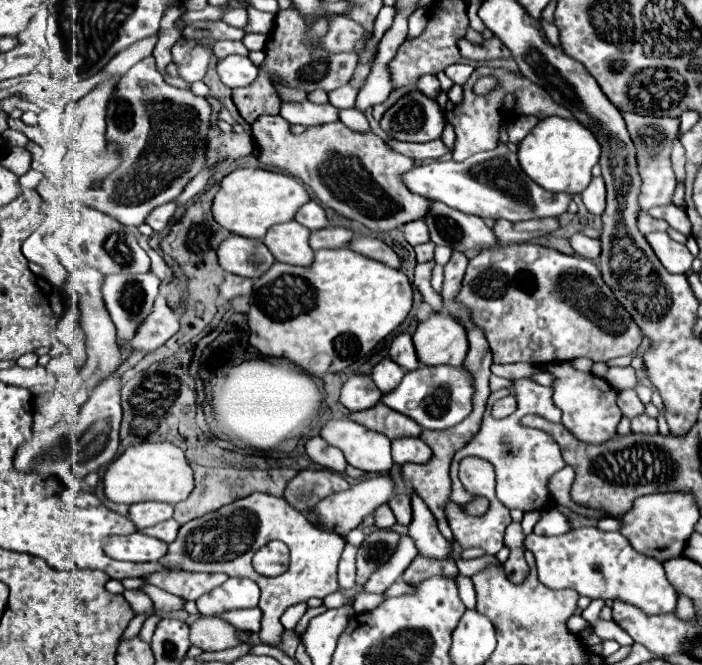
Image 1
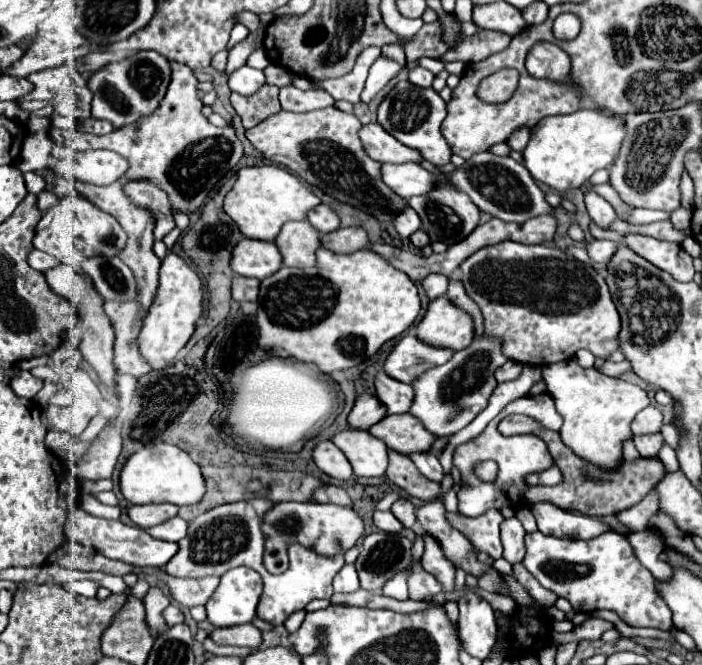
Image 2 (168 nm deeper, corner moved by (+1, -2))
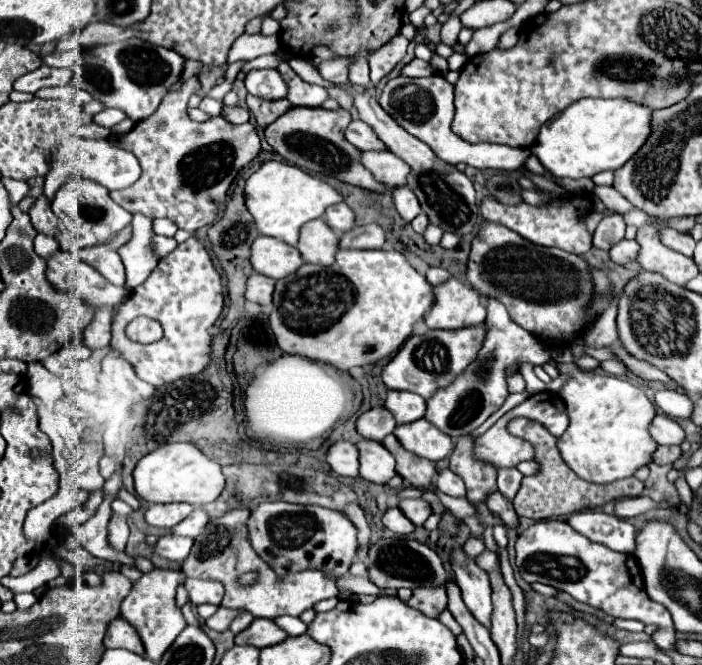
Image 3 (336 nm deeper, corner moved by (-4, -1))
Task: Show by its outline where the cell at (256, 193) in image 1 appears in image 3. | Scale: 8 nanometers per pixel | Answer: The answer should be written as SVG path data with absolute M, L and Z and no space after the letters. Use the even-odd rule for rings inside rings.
M266 161L256 173L250 175L244 193L246 193L246 207L252 213L258 231L262 235L282 239L290 245L298 243L300 227L304 223L322 217L326 207L344 201L344 197L332 185L284 161Z

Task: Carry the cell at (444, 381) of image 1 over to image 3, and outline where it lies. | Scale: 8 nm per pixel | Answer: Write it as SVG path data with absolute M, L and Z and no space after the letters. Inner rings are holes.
M486 299L488 307L488 333L482 345L482 351L478 359L446 389L440 389L436 395L432 395L426 401L426 415L432 425L436 425L442 433L450 435L452 439L458 439L460 435L472 433L478 429L508 397L506 389L506 367L512 363L532 363L532 365L544 365L550 359L548 345L534 335L530 335L526 329L516 325L506 307L496 299Z

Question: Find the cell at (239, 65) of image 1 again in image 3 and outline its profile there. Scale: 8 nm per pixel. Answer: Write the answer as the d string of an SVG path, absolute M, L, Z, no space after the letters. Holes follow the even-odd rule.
M254 69L246 73L244 83L248 93L260 99L278 101L278 99L286 99L288 95L288 83L280 77L276 69Z

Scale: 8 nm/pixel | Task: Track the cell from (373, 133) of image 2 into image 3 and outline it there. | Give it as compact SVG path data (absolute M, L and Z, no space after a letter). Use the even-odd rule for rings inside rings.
M360 119L352 121L352 123L346 127L344 137L346 137L352 145L356 145L360 151L382 151L382 149L386 149L384 143L380 143L380 139L374 135L372 127L366 125L366 123L360 121Z

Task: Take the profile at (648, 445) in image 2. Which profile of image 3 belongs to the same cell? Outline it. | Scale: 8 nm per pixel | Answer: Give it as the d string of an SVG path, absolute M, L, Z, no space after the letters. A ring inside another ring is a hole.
M658 447L656 449L656 453L654 453L654 463L656 465L672 465L678 457L682 455L682 451L680 451L680 447Z

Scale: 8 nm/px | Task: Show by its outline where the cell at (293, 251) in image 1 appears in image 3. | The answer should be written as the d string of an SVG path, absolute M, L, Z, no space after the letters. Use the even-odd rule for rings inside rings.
M314 219L300 229L300 241L296 247L306 263L332 265L338 251L338 241L338 233L332 231L324 219Z

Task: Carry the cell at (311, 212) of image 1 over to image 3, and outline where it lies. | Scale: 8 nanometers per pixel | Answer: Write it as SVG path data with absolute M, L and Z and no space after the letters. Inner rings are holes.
M338 203L338 205L328 207L324 213L324 219L338 233L346 233L354 227L354 211L346 203Z

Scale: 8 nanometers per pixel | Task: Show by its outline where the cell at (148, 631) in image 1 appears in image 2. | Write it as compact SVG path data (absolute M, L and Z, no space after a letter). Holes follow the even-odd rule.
M171 604L163 610L163 618L165 618L167 626L175 626L175 624L183 622L183 614L181 614L181 610L179 610L177 606L171 606Z

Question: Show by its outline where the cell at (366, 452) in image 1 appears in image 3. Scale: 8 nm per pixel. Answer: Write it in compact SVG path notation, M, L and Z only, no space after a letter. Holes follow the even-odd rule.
M362 439L358 443L358 451L360 451L360 475L366 481L386 485L396 475L394 471L396 461L382 443Z

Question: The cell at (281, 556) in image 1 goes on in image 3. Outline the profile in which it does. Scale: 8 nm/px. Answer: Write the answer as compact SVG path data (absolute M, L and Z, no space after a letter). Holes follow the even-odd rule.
M266 501L252 509L248 519L248 539L252 549L278 577L308 569L320 569L328 573L328 577L342 577L348 573L358 549L356 527L344 513L286 501Z

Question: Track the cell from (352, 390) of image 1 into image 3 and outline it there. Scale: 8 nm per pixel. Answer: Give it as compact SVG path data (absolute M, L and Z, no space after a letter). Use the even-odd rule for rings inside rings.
M374 407L366 413L362 413L356 421L356 431L370 441L382 441L388 433L392 433L396 427L396 421L392 413L384 407Z

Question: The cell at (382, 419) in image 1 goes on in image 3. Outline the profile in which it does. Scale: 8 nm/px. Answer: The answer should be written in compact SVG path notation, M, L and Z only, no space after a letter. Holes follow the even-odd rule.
M426 419L408 425L398 425L394 429L394 435L400 439L404 449L430 461L446 459L454 449L454 441Z

